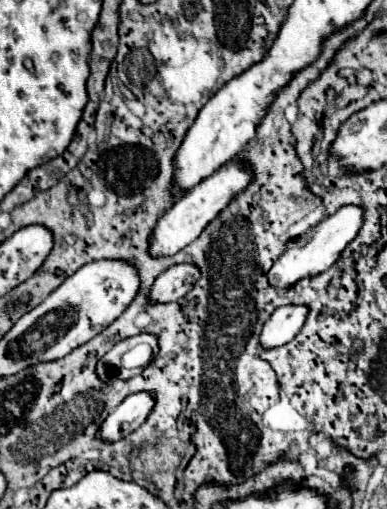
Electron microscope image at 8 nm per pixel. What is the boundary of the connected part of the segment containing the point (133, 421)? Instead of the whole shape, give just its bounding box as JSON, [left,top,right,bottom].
[99,390,155,442]

